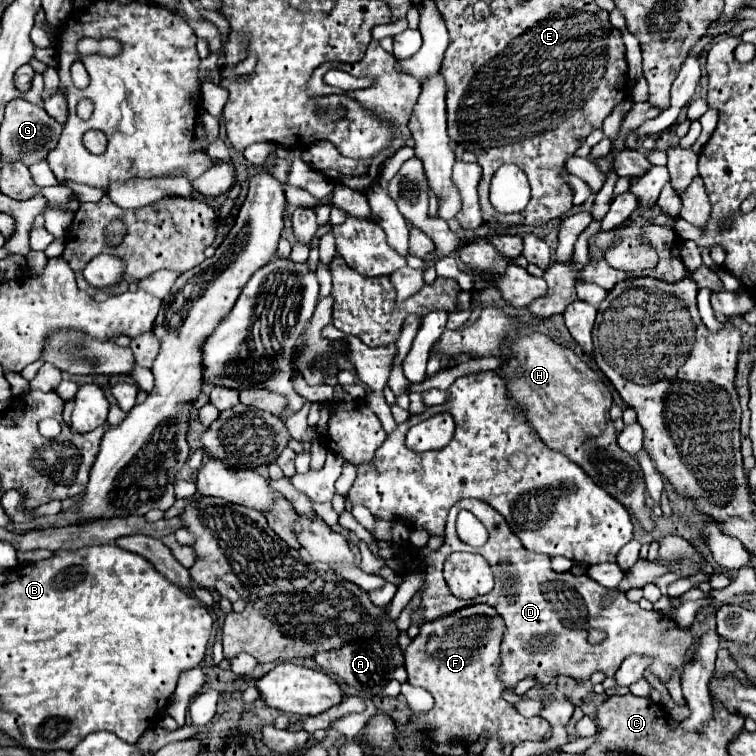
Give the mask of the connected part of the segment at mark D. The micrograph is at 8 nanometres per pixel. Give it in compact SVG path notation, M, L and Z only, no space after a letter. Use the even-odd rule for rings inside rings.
M469 498L453 504L447 518L447 534L443 546L437 552L427 552L425 548L413 552L409 570L421 572L425 580L421 600L421 606L425 610L423 622L435 620L441 614L455 612L475 602L487 602L503 616L507 632L501 644L501 680L507 688L515 688L515 684L527 676L535 676L537 684L547 684L559 674L575 680L589 680L593 672L613 676L621 662L633 654L653 658L653 662L649 664L649 672L657 676L661 684L667 684L675 674L683 676L687 652L693 650L697 644L691 628L681 628L679 624L675 624L673 618L663 616L661 612L641 610L641 606L637 602L627 600L623 592L613 592L589 578L587 574L573 576L571 572L553 572L549 568L549 558L523 548L521 540L511 532L505 518L483 500ZM459 510L473 512L485 524L489 540L481 548L475 548L475 552L483 554L495 572L495 588L491 590L491 594L477 596L471 600L461 600L453 596L443 578L443 562L451 552L471 552L471 546L461 542L455 530ZM609 592L613 594L613 600L611 604L603 606L601 602ZM589 630L605 632L605 640L597 646L589 644Z

